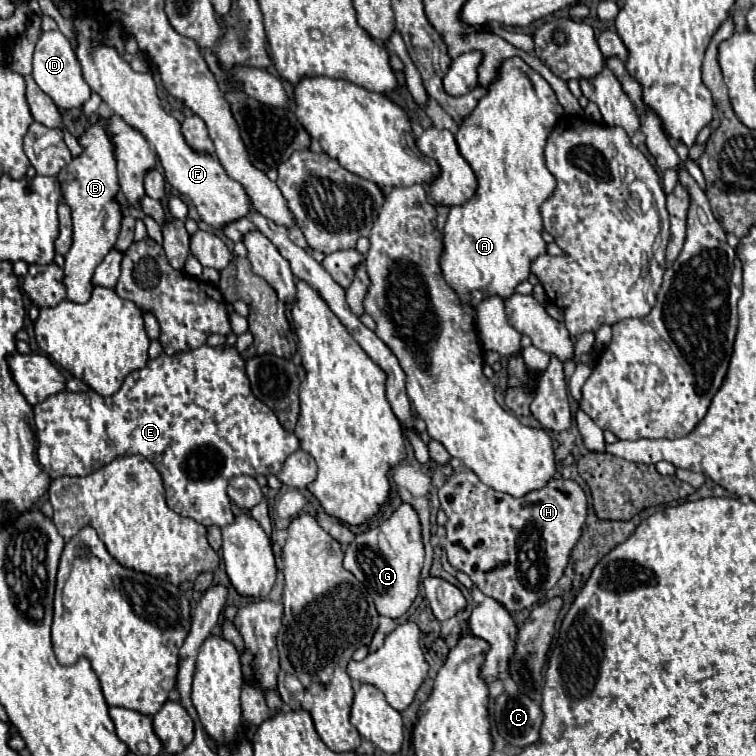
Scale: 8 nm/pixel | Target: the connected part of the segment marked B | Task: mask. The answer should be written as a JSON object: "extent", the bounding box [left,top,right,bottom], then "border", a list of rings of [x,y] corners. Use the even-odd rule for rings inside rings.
{"extent":[58,117,122,303],"border":[[[98,117],[96,123],[88,125],[86,131],[78,137],[82,145],[82,153],[74,157],[72,165],[64,167],[58,173],[62,199],[68,203],[72,211],[72,247],[64,255],[64,285],[68,291],[68,299],[74,303],[86,303],[92,293],[92,275],[94,269],[102,263],[104,255],[114,249],[114,243],[122,225],[122,205],[116,201],[120,191],[118,175],[116,175],[116,149],[112,147],[112,137],[106,131],[108,117]]]}

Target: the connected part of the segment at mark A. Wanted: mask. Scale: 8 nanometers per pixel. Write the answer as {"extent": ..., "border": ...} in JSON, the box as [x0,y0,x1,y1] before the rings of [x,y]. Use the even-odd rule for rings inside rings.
{"extent":[440,59,564,307],"border":[[[504,59],[496,73],[498,79],[488,85],[488,93],[478,101],[474,111],[458,125],[458,151],[472,167],[478,179],[478,189],[468,203],[460,207],[450,207],[444,225],[444,253],[440,257],[444,279],[472,307],[476,307],[476,303],[488,295],[510,297],[516,285],[528,279],[530,263],[538,255],[546,253],[546,243],[542,239],[540,205],[552,195],[556,179],[544,165],[544,147],[548,135],[552,133],[552,127],[564,115],[564,109],[558,103],[548,81],[524,59]]]}

